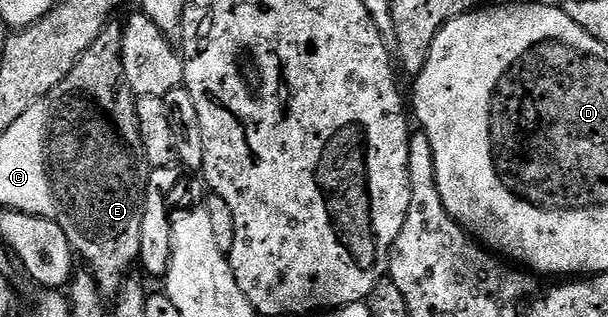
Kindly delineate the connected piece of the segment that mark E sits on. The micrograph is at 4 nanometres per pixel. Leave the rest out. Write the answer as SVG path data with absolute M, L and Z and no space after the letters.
M112 23L107 25L101 35L97 35L97 39L93 39L93 47L89 47L89 51L85 51L85 55L81 55L81 59L77 59L77 63L73 67L73 71L69 71L69 75L65 75L65 79L61 79L61 83L57 83L57 87L53 87L53 91L45 98L47 107L48 122L45 126L45 160L47 163L47 173L51 176L51 190L55 193L55 203L57 206L57 220L59 226L65 231L65 235L69 239L72 250L77 254L78 260L83 261L86 268L94 275L95 282L100 291L103 292L104 298L111 299L118 294L123 282L128 280L131 268L136 268L139 260L139 252L141 251L141 219L143 218L143 204L147 198L147 181L151 178L152 168L147 163L145 155L145 147L141 139L141 131L137 123L137 111L135 110L135 94L131 92L127 86L125 79L125 71L121 63L121 43L123 42L123 25Z

